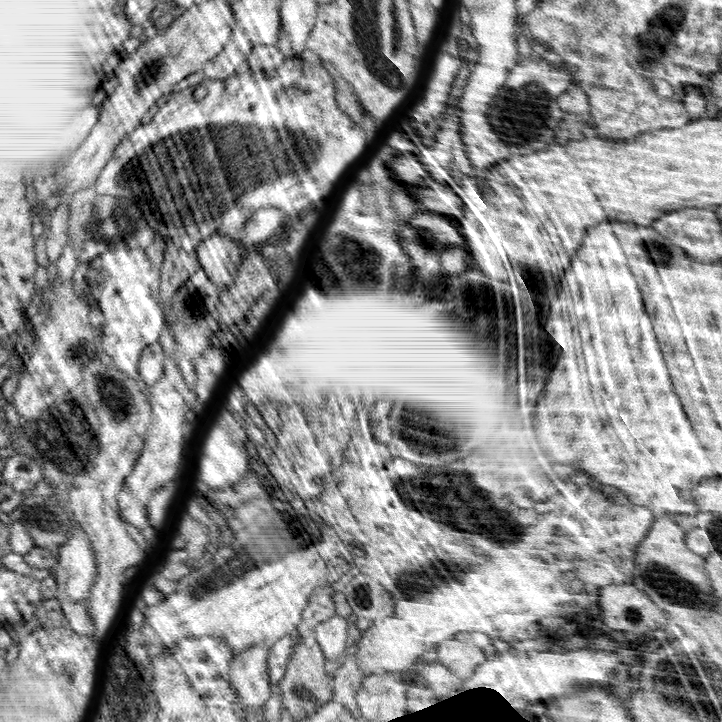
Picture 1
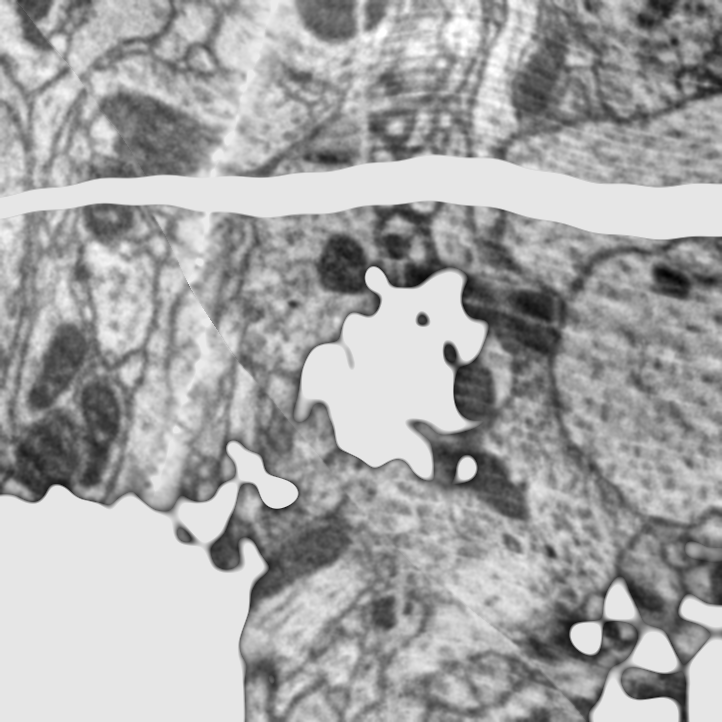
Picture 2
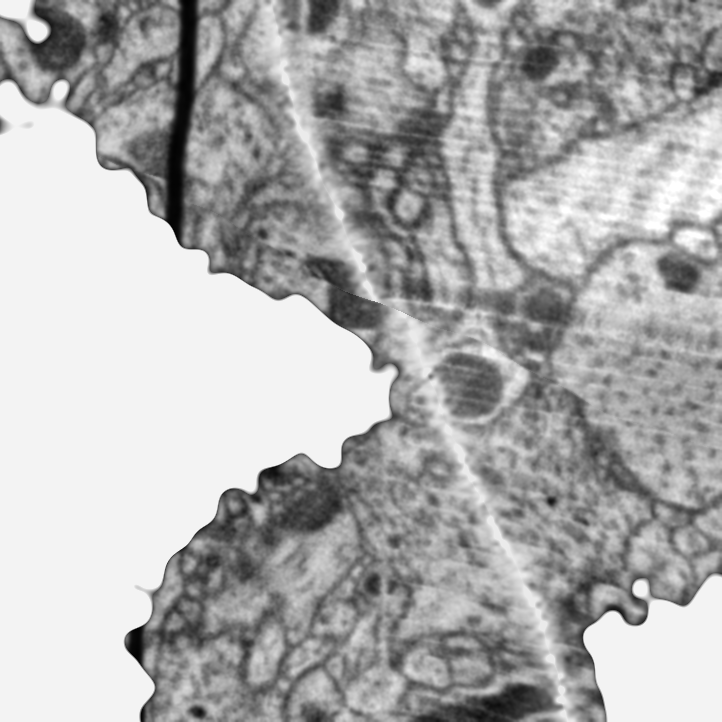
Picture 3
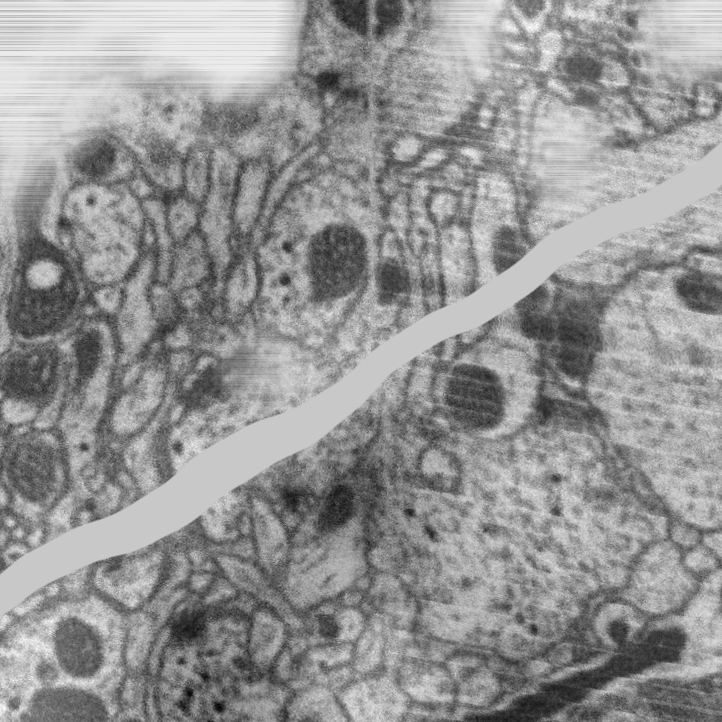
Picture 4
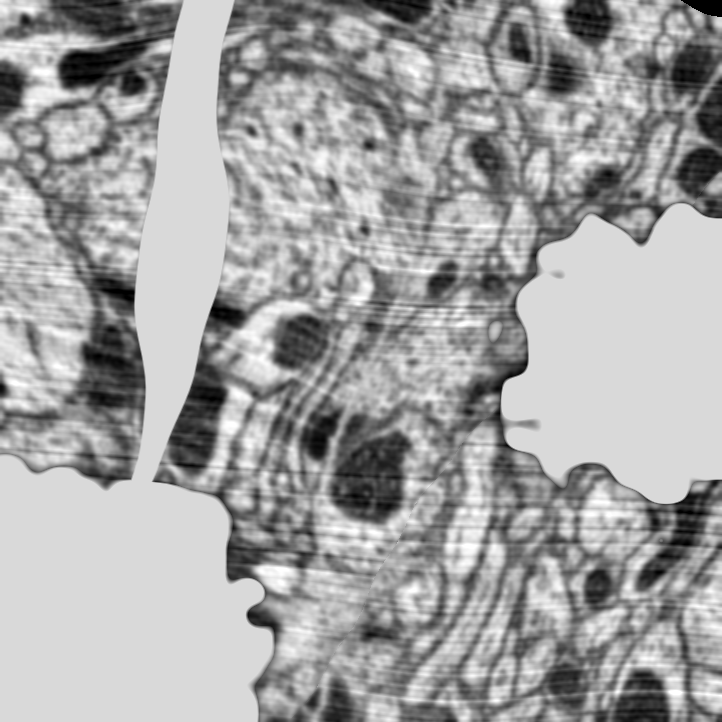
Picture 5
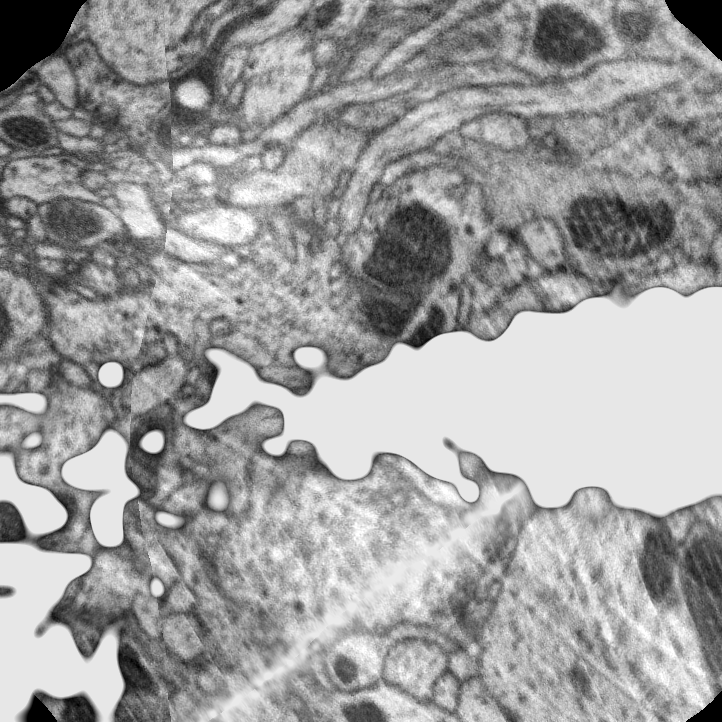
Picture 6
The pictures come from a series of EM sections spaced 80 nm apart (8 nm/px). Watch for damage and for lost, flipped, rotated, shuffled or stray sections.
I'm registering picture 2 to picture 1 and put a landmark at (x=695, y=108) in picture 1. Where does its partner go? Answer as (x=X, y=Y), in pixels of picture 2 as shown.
(x=690, y=89)

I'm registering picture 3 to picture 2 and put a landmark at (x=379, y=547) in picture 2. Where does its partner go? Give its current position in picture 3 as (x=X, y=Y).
(x=364, y=520)

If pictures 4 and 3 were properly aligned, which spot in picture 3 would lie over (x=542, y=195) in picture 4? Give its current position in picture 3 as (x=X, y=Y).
(x=528, y=195)

